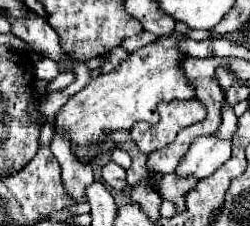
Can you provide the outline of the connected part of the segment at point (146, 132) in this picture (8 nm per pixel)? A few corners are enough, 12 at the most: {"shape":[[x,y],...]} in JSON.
{"shape":[[197,100],[159,104],[159,122],[131,128],[141,152],[165,148],[185,126],[201,122]]}

